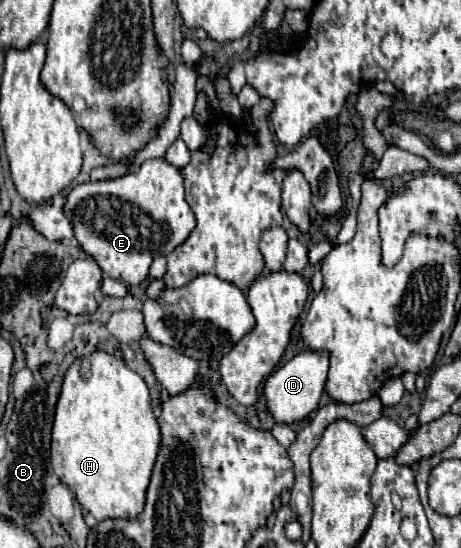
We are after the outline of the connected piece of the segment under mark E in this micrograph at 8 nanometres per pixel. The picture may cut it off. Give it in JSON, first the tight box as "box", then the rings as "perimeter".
{"box":[63,158,195,286],"perimeter":[[[165,158],[143,162],[137,174],[71,188],[65,194],[63,212],[71,220],[75,238],[85,254],[95,258],[107,276],[121,278],[127,286],[145,280],[153,258],[169,254],[195,228],[195,216],[185,202],[183,174]]]}

